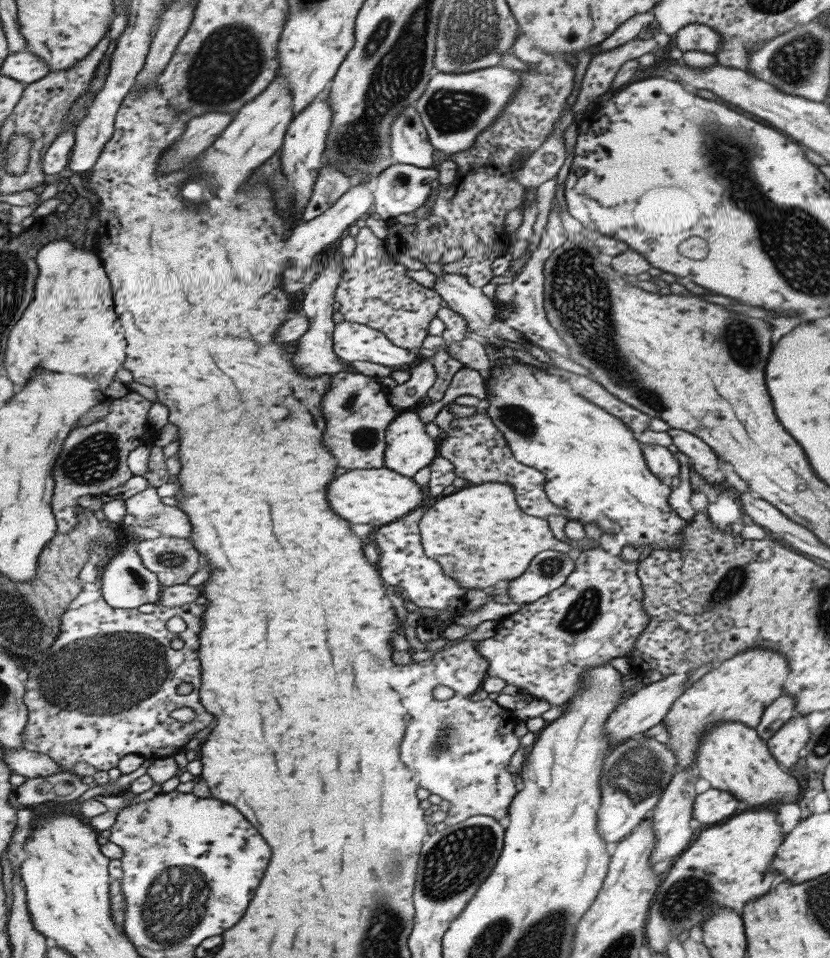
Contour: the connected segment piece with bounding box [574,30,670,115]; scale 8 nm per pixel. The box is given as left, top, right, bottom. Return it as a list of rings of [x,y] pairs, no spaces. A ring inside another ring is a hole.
[[[653,30],[651,35],[645,38],[635,38],[617,48],[600,53],[595,51],[581,77],[580,93],[575,102],[574,114],[585,111],[589,103],[609,90],[609,84],[614,82],[615,70],[619,70],[623,62],[636,59],[646,52],[653,54],[667,46],[669,39],[669,35]]]

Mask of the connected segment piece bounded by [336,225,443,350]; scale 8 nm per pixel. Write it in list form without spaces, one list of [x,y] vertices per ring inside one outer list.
[[[369,226],[359,228],[359,234],[354,238],[355,247],[353,255],[343,258],[344,280],[336,292],[336,301],[340,303],[339,310],[344,314],[345,321],[357,324],[365,324],[377,331],[384,332],[391,342],[401,348],[413,350],[421,348],[423,340],[429,336],[429,327],[432,320],[437,318],[437,312],[441,310],[442,296],[434,289],[421,286],[410,278],[405,266],[397,263],[395,256],[388,251],[386,240],[381,240],[373,234]]]

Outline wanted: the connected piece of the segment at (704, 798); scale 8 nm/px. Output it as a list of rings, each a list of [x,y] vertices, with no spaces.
[[[709,788],[699,793],[692,804],[692,818],[701,824],[715,824],[732,817],[740,802],[730,792]]]

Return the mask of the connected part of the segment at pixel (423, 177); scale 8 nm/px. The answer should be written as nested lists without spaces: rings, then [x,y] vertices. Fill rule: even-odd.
[[[396,163],[387,167],[374,182],[374,206],[379,218],[385,222],[401,214],[414,213],[421,208],[431,194],[431,182],[439,176],[436,168],[423,168],[412,164]]]

